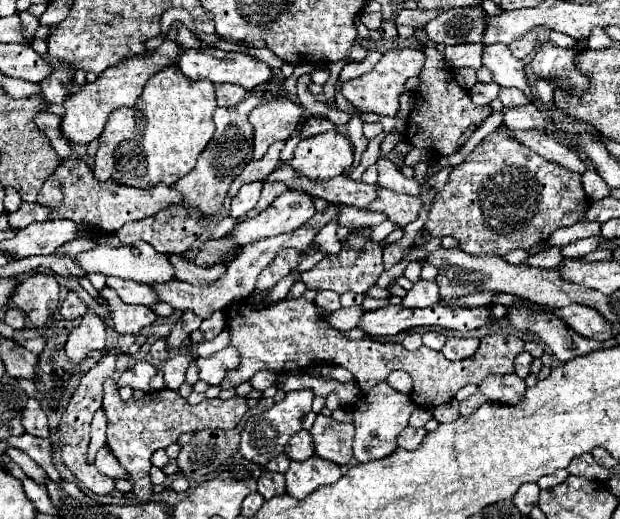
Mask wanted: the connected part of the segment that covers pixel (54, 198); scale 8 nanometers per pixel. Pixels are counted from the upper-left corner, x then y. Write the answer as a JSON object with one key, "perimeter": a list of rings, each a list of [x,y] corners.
{"perimeter":[[[74,158],[62,160],[56,172],[50,178],[46,178],[38,194],[38,204],[50,206],[52,210],[50,220],[56,220],[56,218],[70,218],[78,222],[86,220],[96,232],[104,232],[104,234],[114,234],[126,222],[148,218],[156,214],[158,210],[178,202],[180,202],[180,194],[176,194],[168,186],[154,186],[154,188],[142,190],[142,188],[116,184],[112,180],[98,182],[88,162],[74,160]]]}

